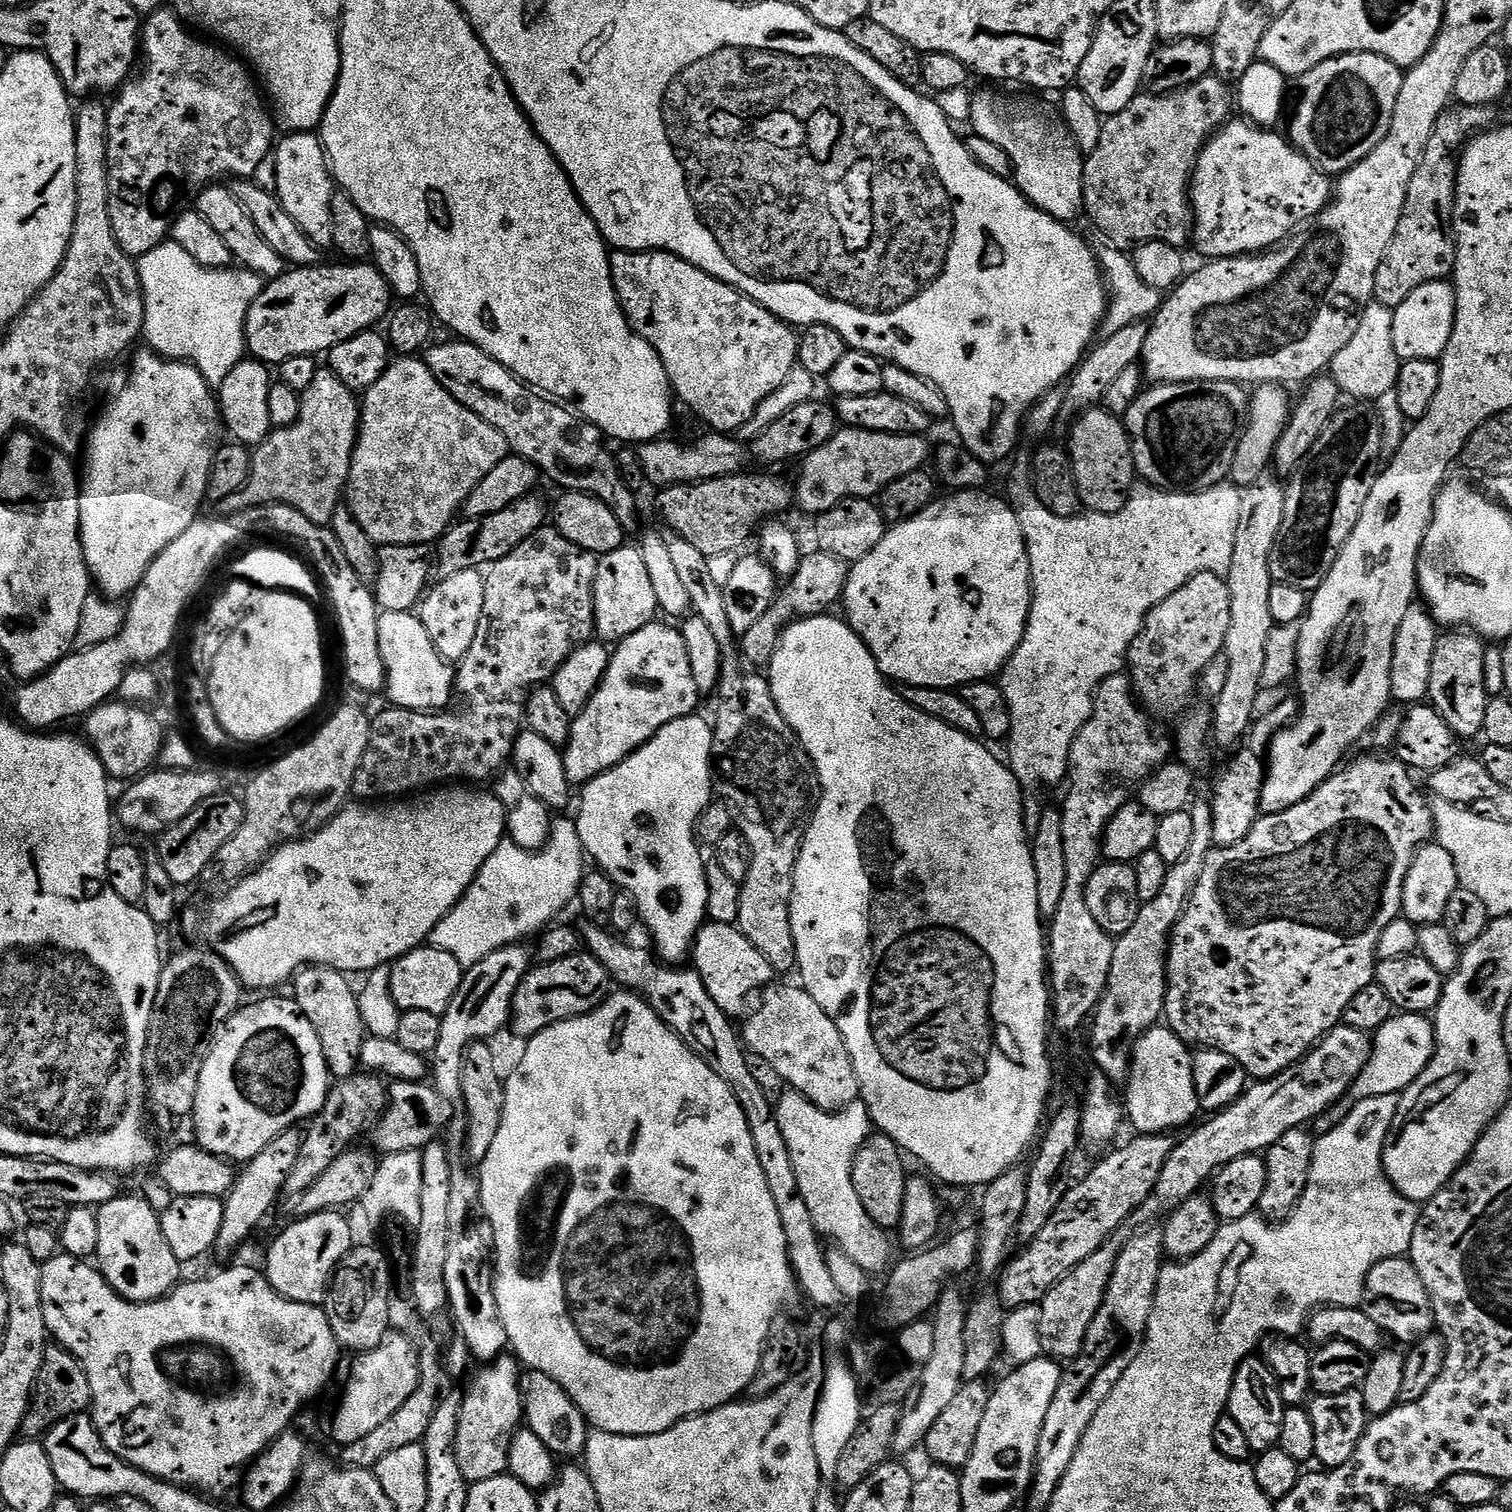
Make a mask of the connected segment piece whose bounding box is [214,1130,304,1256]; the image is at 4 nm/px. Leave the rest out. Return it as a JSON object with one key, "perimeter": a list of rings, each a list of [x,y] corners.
{"perimeter":[[[286,1131],[278,1138],[274,1138],[274,1142],[270,1142],[270,1146],[262,1150],[262,1154],[247,1161],[239,1169],[232,1191],[223,1197],[222,1230],[218,1230],[215,1255],[230,1255],[235,1250],[236,1244],[250,1239],[252,1231],[267,1218],[268,1211],[276,1204],[276,1199],[281,1199],[284,1183],[286,1178],[290,1178],[290,1170],[294,1166],[294,1161],[298,1159],[298,1150],[303,1141],[303,1135],[299,1131]]]}

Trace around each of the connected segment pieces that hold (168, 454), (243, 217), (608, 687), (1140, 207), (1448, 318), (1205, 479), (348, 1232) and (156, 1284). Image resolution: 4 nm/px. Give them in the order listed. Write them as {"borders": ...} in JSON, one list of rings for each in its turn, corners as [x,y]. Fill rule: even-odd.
{"borders":[[[[143,350],[135,353],[136,361],[132,364],[132,373],[128,376],[128,381],[124,384],[124,389],[109,402],[104,408],[104,413],[91,425],[90,431],[86,436],[86,452],[88,448],[88,457],[82,464],[82,483],[80,486],[80,541],[82,550],[86,558],[88,574],[93,585],[98,587],[99,595],[105,598],[120,598],[116,596],[127,597],[135,592],[146,570],[182,534],[192,523],[201,515],[200,507],[206,504],[208,494],[208,479],[210,478],[210,466],[216,453],[218,439],[216,440],[216,428],[218,432],[218,400],[214,395],[213,389],[202,378],[202,374],[192,364],[185,364],[179,360],[170,360],[161,358],[151,351]]],[[[220,182],[207,185],[195,197],[194,208],[195,211],[204,215],[206,222],[210,222],[211,228],[222,237],[222,242],[226,242],[233,261],[243,271],[254,273],[264,282],[276,280],[279,276],[284,275],[286,265],[282,254],[274,254],[274,249],[267,244],[266,238],[262,238],[261,232],[255,228],[250,214],[246,214],[242,202],[234,198],[231,187]]],[[[653,622],[642,626],[638,634],[620,641],[611,649],[608,669],[602,682],[594,690],[584,711],[572,721],[572,733],[563,745],[564,766],[569,785],[583,786],[618,766],[627,756],[637,752],[642,745],[650,742],[662,726],[678,718],[686,718],[697,711],[696,703],[702,700],[698,686],[694,686],[694,674],[690,670],[690,658],[686,654],[686,642],[682,642],[679,627]]],[[[1209,74],[1165,96],[1136,96],[1126,110],[1105,119],[1102,138],[1098,138],[1098,146],[1087,153],[1084,162],[1084,212],[1111,247],[1132,250],[1137,244],[1166,242],[1166,246],[1183,249],[1184,243],[1191,241],[1194,227],[1190,207],[1192,167],[1205,144],[1233,115],[1234,96],[1228,93],[1228,88],[1219,76]]],[[[1435,280],[1426,282],[1426,286],[1418,286],[1402,306],[1393,311],[1393,342],[1394,350],[1400,356],[1401,361],[1406,360],[1434,360],[1439,361],[1444,355],[1446,346],[1450,342],[1450,334],[1454,330],[1456,321],[1456,290],[1448,280]]],[[[1195,380],[1189,384],[1157,384],[1148,386],[1141,391],[1139,398],[1130,406],[1128,413],[1122,417],[1122,423],[1128,429],[1128,440],[1132,443],[1132,462],[1137,473],[1145,476],[1147,483],[1153,488],[1165,492],[1204,492],[1215,484],[1225,483],[1229,479],[1234,462],[1234,454],[1238,450],[1238,442],[1244,435],[1244,425],[1248,423],[1248,405],[1250,396],[1239,384],[1232,384],[1228,380]]],[[[340,1210],[300,1216],[268,1248],[268,1261],[262,1264],[270,1286],[287,1300],[323,1305],[332,1273],[354,1246],[352,1228]]],[[[121,1194],[115,1200],[99,1205],[96,1208],[96,1217],[98,1218],[98,1250],[94,1260],[99,1272],[104,1275],[104,1281],[117,1294],[123,1296],[125,1300],[131,1300],[134,1304],[148,1304],[152,1300],[165,1299],[181,1279],[179,1276],[182,1262],[174,1258],[174,1250],[170,1250],[166,1237],[162,1234],[160,1217],[151,1208],[147,1199],[140,1197],[139,1200],[136,1196]]]]}

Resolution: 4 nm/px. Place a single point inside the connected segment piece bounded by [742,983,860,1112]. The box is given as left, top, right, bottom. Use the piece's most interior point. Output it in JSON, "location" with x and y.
{"location":[793,1033]}

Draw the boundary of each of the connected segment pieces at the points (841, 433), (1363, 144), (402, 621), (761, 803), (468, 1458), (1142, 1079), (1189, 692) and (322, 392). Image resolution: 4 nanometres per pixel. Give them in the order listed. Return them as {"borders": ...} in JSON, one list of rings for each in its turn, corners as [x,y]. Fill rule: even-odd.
{"borders":[[[[841,427],[826,442],[826,446],[818,446],[806,457],[799,461],[800,477],[794,480],[794,496],[806,511],[811,514],[819,514],[830,510],[849,498],[876,498],[890,482],[902,478],[911,472],[919,472],[929,463],[930,448],[924,441],[923,435],[918,436],[895,436],[894,434],[882,434],[870,430],[858,430],[857,428]]],[[[1351,52],[1345,56],[1335,56],[1310,70],[1295,77],[1293,86],[1286,96],[1287,139],[1307,160],[1315,164],[1325,174],[1343,174],[1355,164],[1362,162],[1390,130],[1394,118],[1394,105],[1398,103],[1398,90],[1402,90],[1405,69],[1394,62],[1369,52]]],[[[380,612],[378,622],[378,650],[384,663],[386,696],[397,708],[411,712],[439,712],[447,709],[454,700],[454,685],[458,676],[453,665],[443,660],[434,650],[434,642],[426,634],[419,615],[411,612]]],[[[668,530],[663,533],[666,550],[671,555],[672,564],[683,583],[686,594],[690,597],[692,603],[692,612],[700,616],[710,625],[710,630],[717,640],[718,646],[722,646],[722,670],[720,671],[720,686],[718,689],[718,697],[720,701],[716,704],[716,720],[714,719],[714,731],[712,733],[712,758],[714,761],[714,772],[718,777],[718,792],[725,796],[727,807],[731,808],[734,813],[734,824],[741,834],[746,838],[746,842],[750,842],[750,850],[752,857],[750,858],[750,874],[746,874],[744,883],[740,885],[740,909],[738,910],[738,918],[736,924],[740,929],[740,933],[746,938],[750,938],[750,942],[754,942],[754,946],[758,946],[762,958],[766,958],[766,962],[770,962],[773,973],[793,971],[796,968],[796,947],[794,946],[794,934],[790,926],[790,902],[792,901],[792,887],[794,886],[794,870],[796,869],[796,859],[800,853],[800,847],[804,841],[804,835],[808,829],[808,822],[812,818],[812,813],[816,807],[818,793],[820,792],[820,780],[816,776],[816,767],[812,765],[812,759],[809,758],[808,752],[800,745],[799,738],[792,733],[792,728],[786,722],[786,718],[782,718],[782,714],[778,710],[778,706],[772,697],[772,687],[768,685],[767,679],[763,675],[760,676],[759,671],[749,670],[742,663],[740,649],[738,647],[738,638],[730,630],[730,622],[726,618],[726,598],[724,597],[724,589],[721,581],[716,580],[716,576],[712,573],[709,557],[702,554],[702,550],[694,550],[694,546],[690,546],[690,542],[686,542],[686,538],[679,536],[677,532]]],[[[501,1354],[495,1360],[480,1366],[472,1376],[468,1389],[462,1392],[460,1401],[460,1417],[456,1431],[456,1461],[462,1469],[462,1478],[466,1478],[469,1485],[486,1482],[495,1476],[503,1476],[508,1471],[511,1440],[525,1423],[524,1393],[522,1391],[522,1368],[515,1355]]],[[[1167,1026],[1154,1027],[1137,1040],[1132,1047],[1132,1068],[1126,1081],[1126,1120],[1136,1127],[1137,1133],[1145,1136],[1172,1134],[1175,1128],[1187,1129],[1197,1119],[1200,1103],[1194,1090],[1192,1057],[1189,1045]]],[[[1198,573],[1184,586],[1174,590],[1170,598],[1158,602],[1144,619],[1142,630],[1134,638],[1128,651],[1126,672],[1139,703],[1149,713],[1160,716],[1180,716],[1192,704],[1192,695],[1198,692],[1198,681],[1203,677],[1206,666],[1223,653],[1226,630],[1230,630],[1230,590],[1223,576]]],[[[326,366],[317,367],[314,382],[300,393],[300,413],[290,426],[273,430],[252,452],[250,478],[238,494],[230,494],[218,505],[221,517],[232,516],[235,512],[245,512],[251,508],[264,508],[267,504],[285,504],[298,514],[306,514],[310,522],[331,525],[334,510],[341,507],[342,497],[348,486],[348,475],[352,465],[352,451],[356,449],[356,438],[360,431],[360,405],[357,393],[342,386],[340,379]]]]}

